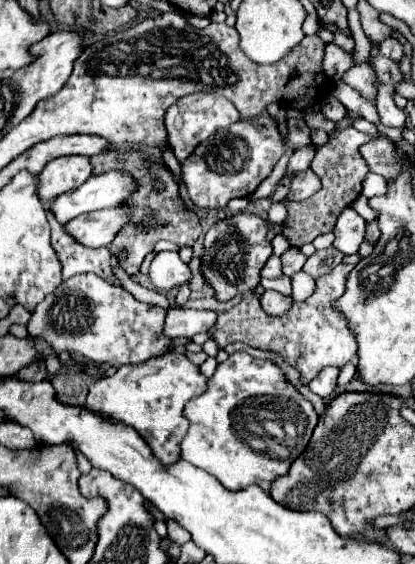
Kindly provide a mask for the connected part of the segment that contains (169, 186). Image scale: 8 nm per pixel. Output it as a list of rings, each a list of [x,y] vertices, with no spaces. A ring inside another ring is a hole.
[[[148,162],[148,166],[152,168],[152,174],[148,174],[144,178],[144,182],[138,184],[138,188],[124,200],[124,204],[130,206],[130,210],[132,210],[132,232],[130,232],[130,224],[124,226],[116,234],[116,238],[112,240],[112,244],[110,244],[110,254],[112,256],[120,258],[120,254],[126,254],[124,258],[120,258],[120,266],[130,276],[138,274],[142,260],[154,248],[152,244],[156,244],[160,240],[168,240],[168,242],[174,242],[178,246],[192,246],[196,242],[196,238],[200,236],[200,232],[202,232],[196,212],[190,212],[184,206],[184,202],[180,198],[180,192],[178,192],[178,184],[174,182],[172,174],[160,162],[156,162],[156,164]],[[154,178],[160,178],[166,184],[164,192],[152,192],[150,184],[152,184]]]

